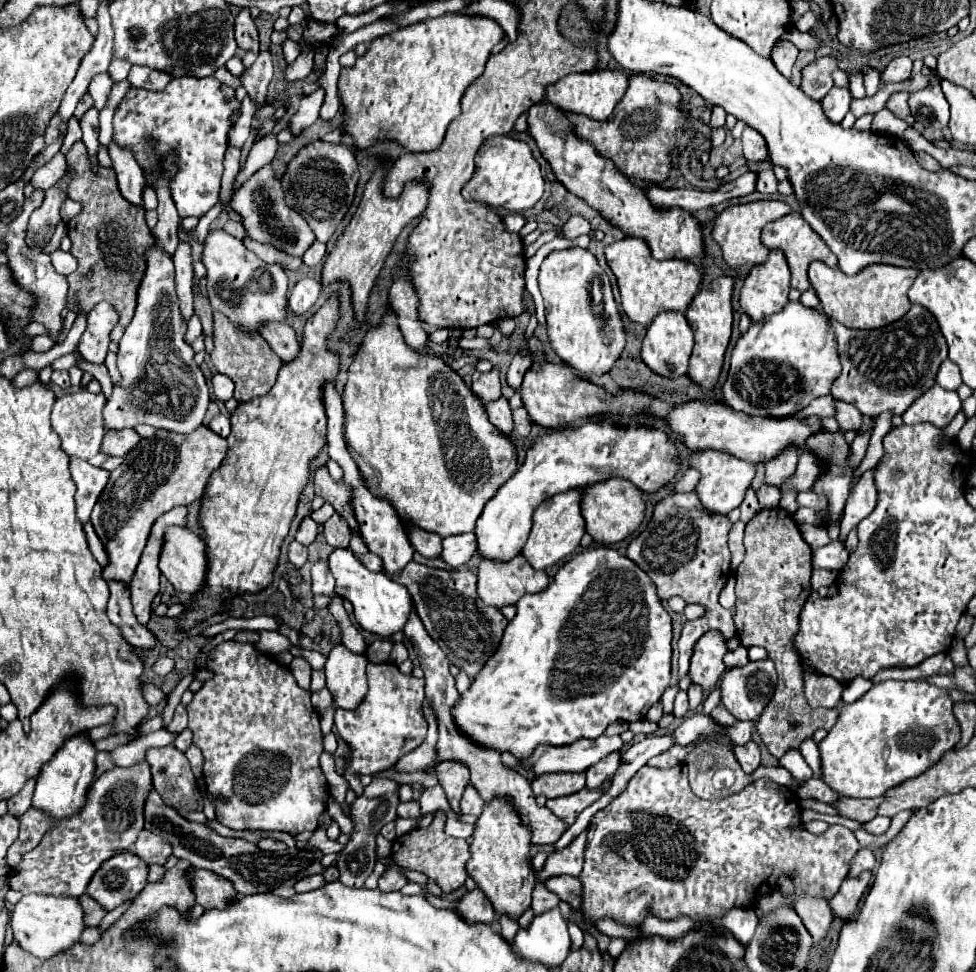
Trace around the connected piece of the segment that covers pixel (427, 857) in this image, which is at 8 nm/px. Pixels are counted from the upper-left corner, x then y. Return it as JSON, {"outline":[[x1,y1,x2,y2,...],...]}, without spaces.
{"outline":[[438,810,434,814,434,822,428,828,414,828,412,832,408,832,392,842,392,858,402,868,412,868,412,870,424,872,428,878,436,880,436,884,442,888,444,894,448,894,466,882,466,878,468,878,466,862,470,858,470,852,468,852,466,840,450,838,444,832,444,824,446,824,446,814,442,810]]}

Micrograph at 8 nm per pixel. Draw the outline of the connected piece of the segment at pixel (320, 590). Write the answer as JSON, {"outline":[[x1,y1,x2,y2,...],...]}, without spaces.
{"outline":[[318,560,312,566,312,592,322,596,334,594,334,576,326,568,326,560]]}

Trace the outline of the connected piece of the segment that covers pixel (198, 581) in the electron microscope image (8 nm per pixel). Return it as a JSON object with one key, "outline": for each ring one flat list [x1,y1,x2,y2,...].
{"outline":[[170,528,160,556,160,572,180,592,196,596,206,588,208,546,190,530]]}

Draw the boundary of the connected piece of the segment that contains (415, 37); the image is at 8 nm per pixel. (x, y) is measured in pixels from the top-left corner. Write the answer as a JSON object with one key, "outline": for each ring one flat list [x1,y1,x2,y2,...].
{"outline":[[448,12,404,26,392,34,372,40,368,52,354,66,342,68,338,94,344,106,344,130,354,138,356,148,368,148,388,136,398,140,408,152,426,152,442,144,448,124,460,114,460,98,466,88,484,72,492,48,506,36,502,26,492,18]]}

